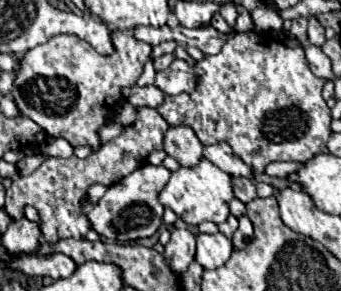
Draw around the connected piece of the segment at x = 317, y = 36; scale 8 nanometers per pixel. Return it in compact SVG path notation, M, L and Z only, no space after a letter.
M309 18L309 42L315 46L325 44L325 28L315 18Z

